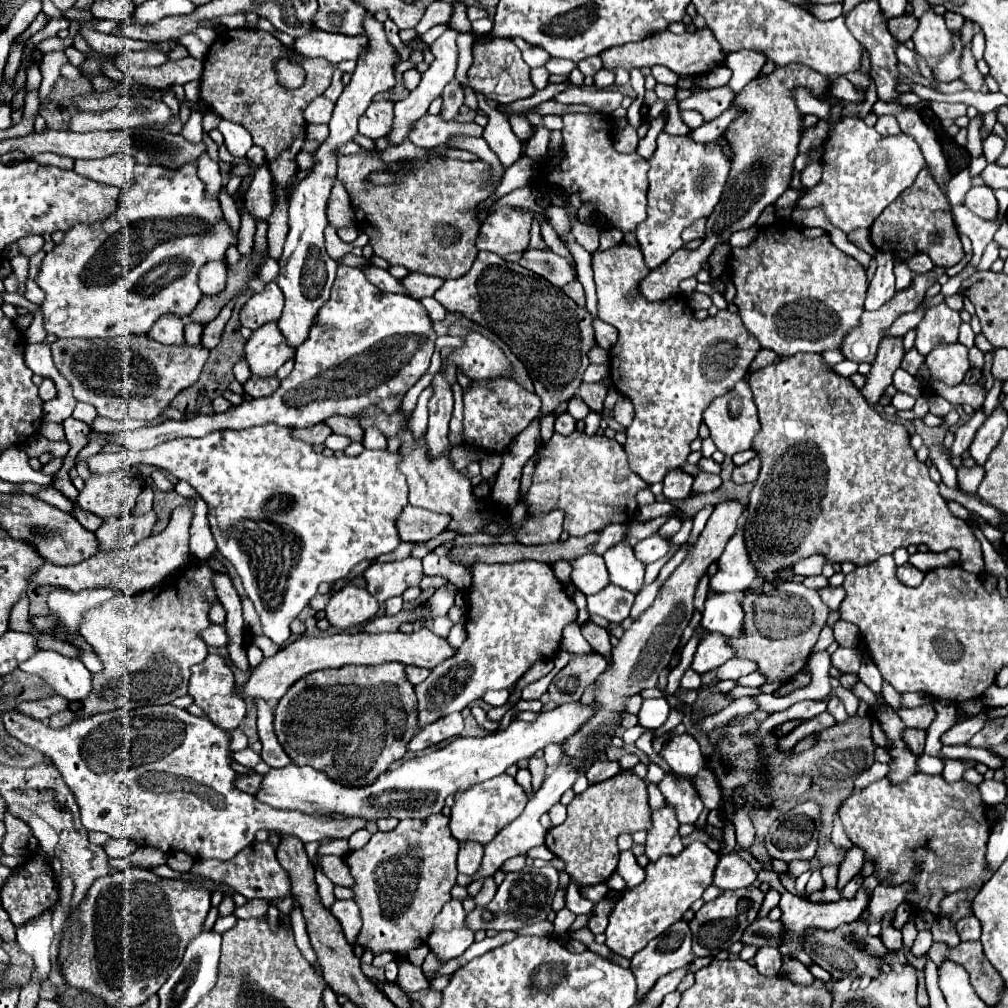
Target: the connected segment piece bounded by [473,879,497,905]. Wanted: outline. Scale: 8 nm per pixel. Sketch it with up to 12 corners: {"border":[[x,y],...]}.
{"border":[[493,879],[483,889],[473,897],[475,905],[487,905],[497,891]]}

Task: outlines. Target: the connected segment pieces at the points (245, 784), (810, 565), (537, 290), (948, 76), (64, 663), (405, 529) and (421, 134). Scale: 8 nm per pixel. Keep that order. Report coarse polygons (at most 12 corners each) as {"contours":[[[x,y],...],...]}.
{"contours":[[[261,775],[237,777],[241,791],[257,795],[261,789]],[[811,555],[793,565],[795,575],[821,575],[825,557]],[[481,251],[433,297],[491,329],[551,413],[579,389],[593,319]],[[953,31],[955,51],[951,51],[935,69],[939,81],[959,79],[961,41]],[[39,651],[19,665],[61,697],[81,701],[91,673],[77,657]],[[407,505],[397,521],[403,541],[429,541],[447,515]],[[423,115],[409,139],[417,147],[437,147],[453,135],[481,137],[477,123],[443,121]]]}

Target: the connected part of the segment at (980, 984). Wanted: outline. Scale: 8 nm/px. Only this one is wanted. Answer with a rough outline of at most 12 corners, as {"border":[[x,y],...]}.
{"border":[[981,941],[933,943],[929,957],[961,963],[977,995],[993,1007],[1003,979]]}

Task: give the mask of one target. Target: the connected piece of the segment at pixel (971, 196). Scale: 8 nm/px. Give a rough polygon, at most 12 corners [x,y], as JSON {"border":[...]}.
{"border":[[987,185],[971,187],[963,205],[983,219],[997,217]]}

